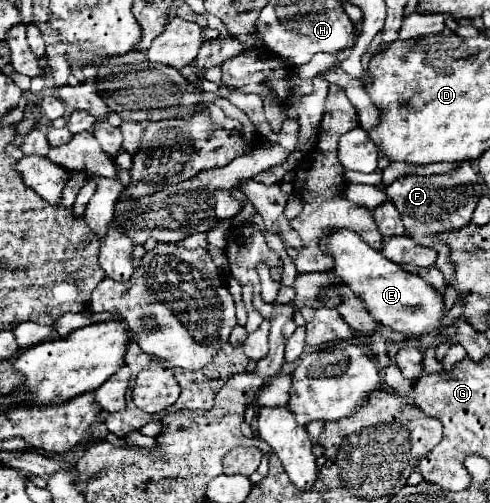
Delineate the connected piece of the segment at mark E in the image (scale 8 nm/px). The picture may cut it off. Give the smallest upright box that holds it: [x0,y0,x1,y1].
[321,230,445,336]

